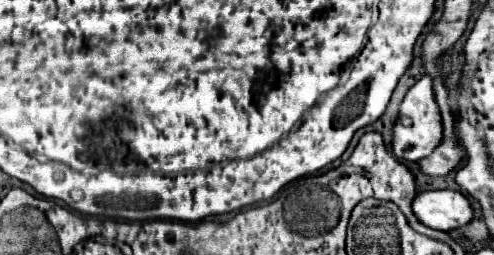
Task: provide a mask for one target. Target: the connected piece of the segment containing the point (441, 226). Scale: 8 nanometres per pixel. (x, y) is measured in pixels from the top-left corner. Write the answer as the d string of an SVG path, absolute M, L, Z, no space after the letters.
M430 190L416 194L412 200L412 212L424 226L444 232L460 228L472 220L468 198L454 190Z

